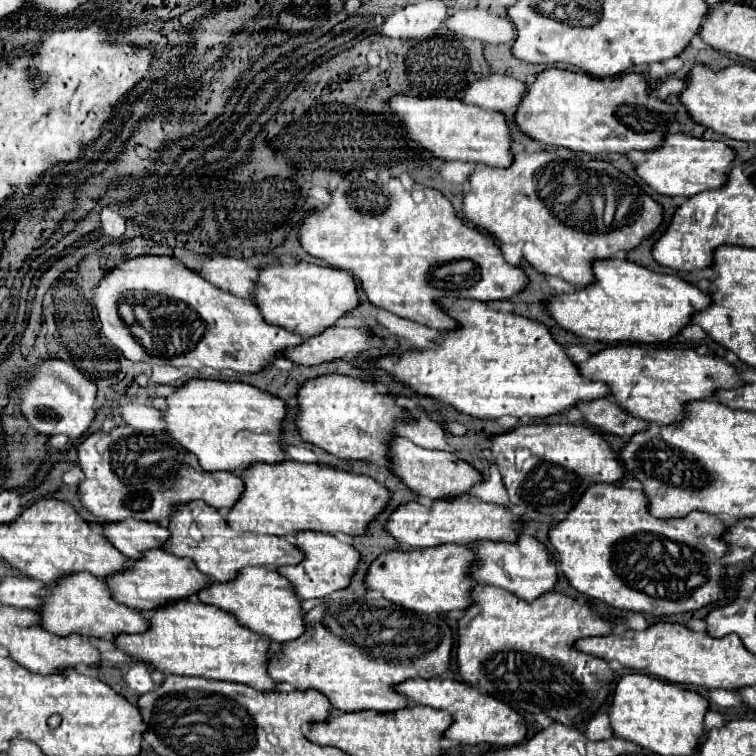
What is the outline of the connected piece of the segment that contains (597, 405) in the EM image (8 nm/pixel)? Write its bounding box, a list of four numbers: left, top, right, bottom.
[579,400,649,436]

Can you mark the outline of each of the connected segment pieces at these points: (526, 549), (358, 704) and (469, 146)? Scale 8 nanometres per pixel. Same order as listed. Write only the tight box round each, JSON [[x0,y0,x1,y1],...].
[[473,534,557,602],[269,598,453,712],[393,96,513,168]]

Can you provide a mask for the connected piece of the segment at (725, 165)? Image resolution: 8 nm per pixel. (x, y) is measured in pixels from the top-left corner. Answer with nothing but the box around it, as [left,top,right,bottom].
[637,134,735,196]

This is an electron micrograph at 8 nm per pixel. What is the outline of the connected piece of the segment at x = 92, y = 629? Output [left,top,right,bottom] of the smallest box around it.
[39,572,149,640]

